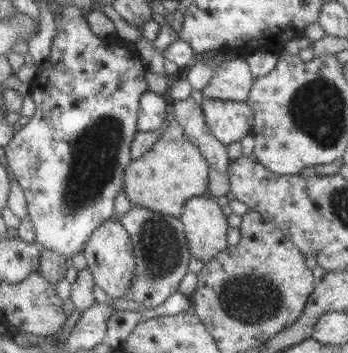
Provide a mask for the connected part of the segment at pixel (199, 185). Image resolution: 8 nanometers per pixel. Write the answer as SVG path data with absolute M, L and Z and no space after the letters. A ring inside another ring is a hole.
M172 119L161 130L160 138L141 158L131 160L123 173L124 197L132 207L179 218L188 198L204 196L208 182L208 164L192 145L182 128Z

